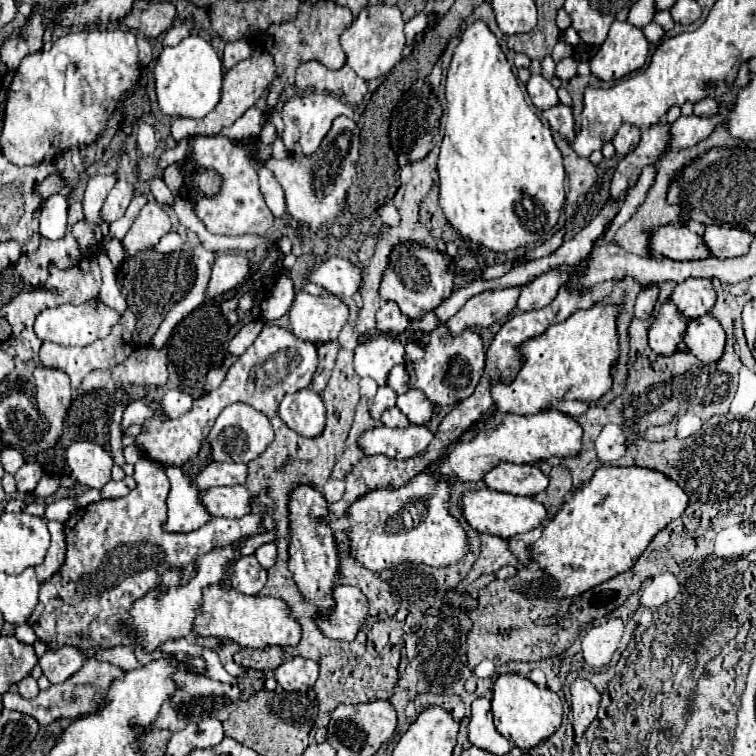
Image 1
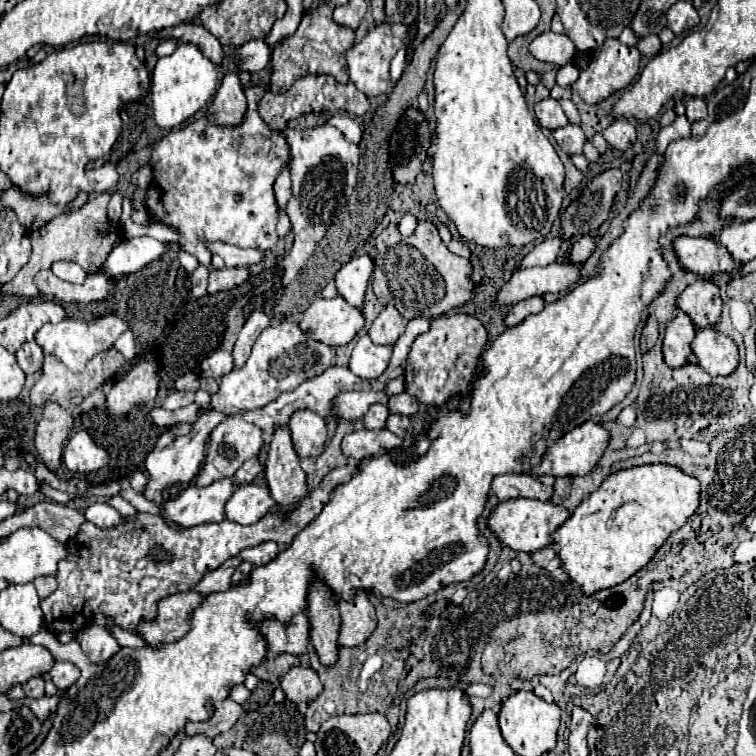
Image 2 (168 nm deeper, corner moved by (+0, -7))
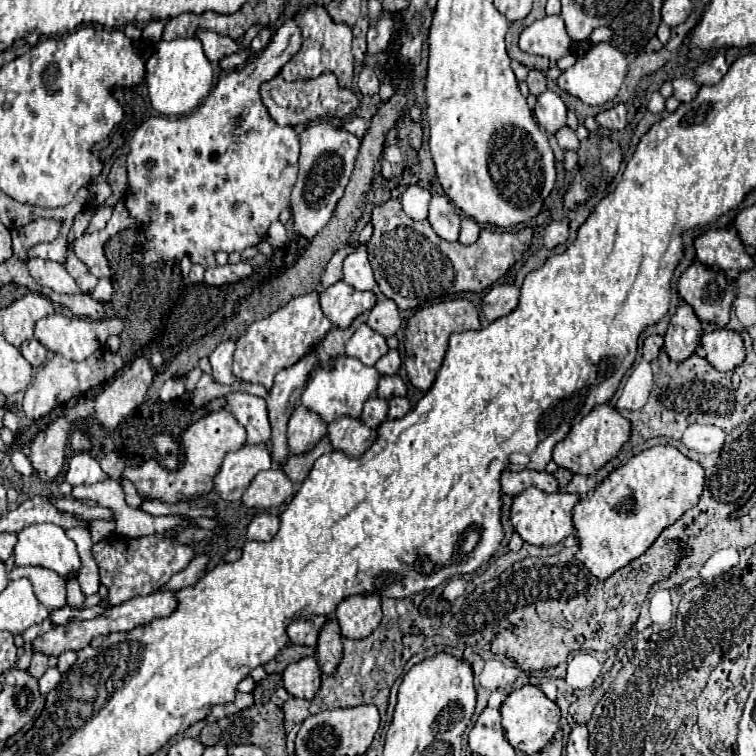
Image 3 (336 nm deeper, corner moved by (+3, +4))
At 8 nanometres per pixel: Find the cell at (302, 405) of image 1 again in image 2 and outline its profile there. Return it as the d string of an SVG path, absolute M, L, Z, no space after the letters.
M296 411L290 417L294 449L300 457L318 457L326 445L326 421L312 411Z

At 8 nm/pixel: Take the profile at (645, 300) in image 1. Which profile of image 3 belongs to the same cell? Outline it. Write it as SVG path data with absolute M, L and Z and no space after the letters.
M651 334L651 336L647 336L645 342L643 342L643 358L645 358L647 362L655 360L661 348L663 348L663 338L661 338L659 334Z

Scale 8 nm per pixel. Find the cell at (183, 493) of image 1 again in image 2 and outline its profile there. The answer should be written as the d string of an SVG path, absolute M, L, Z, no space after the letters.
M224 477L224 479L220 479L220 481L214 481L214 483L208 485L208 487L194 487L194 485L190 485L190 487L188 487L184 493L180 493L176 499L170 499L170 501L166 501L166 503L162 503L162 505L156 505L156 503L148 501L146 497L138 495L138 493L130 487L128 479L120 479L120 485L122 485L120 495L122 495L124 499L128 499L136 509L148 511L148 513L158 513L158 515L162 515L162 517L178 523L180 527L196 527L196 525L202 525L202 523L224 521L224 505L226 505L226 501L232 497L232 493L240 487L232 477Z

